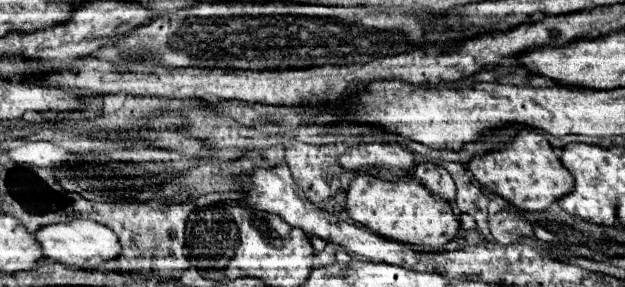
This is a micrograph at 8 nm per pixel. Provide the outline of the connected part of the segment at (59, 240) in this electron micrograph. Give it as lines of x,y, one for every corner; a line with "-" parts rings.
84,218
44,226
42,230
36,232
36,238
38,238
46,258
50,258
54,262
60,262
60,264
66,264
66,266
100,268
104,262
118,258
120,252
122,252
118,236
108,226
98,224
94,220
84,220

